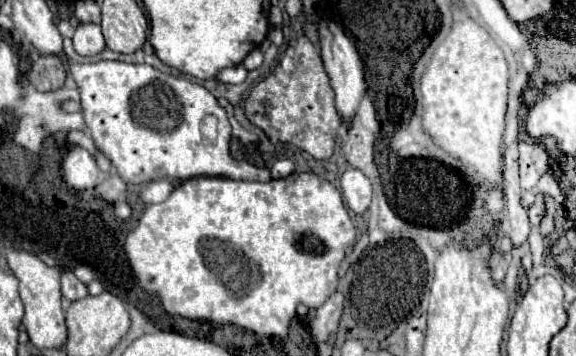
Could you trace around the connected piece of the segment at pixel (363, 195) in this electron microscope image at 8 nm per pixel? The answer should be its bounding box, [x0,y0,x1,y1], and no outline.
[341,169,373,213]

